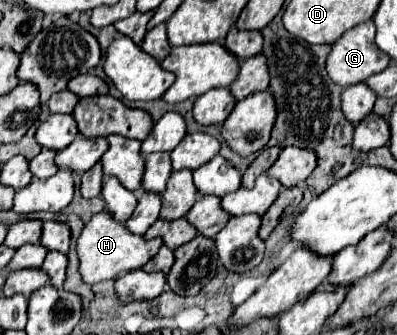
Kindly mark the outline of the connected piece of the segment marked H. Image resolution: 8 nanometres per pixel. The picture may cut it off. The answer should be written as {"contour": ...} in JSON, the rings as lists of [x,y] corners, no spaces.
{"contour":[[[101,211],[91,217],[91,221],[85,225],[81,237],[77,239],[77,251],[79,251],[79,261],[81,261],[81,275],[83,281],[89,285],[115,279],[117,273],[131,271],[143,267],[155,253],[163,247],[163,239],[145,239],[145,235],[135,235],[131,233],[123,223],[119,223],[111,213]]]}

